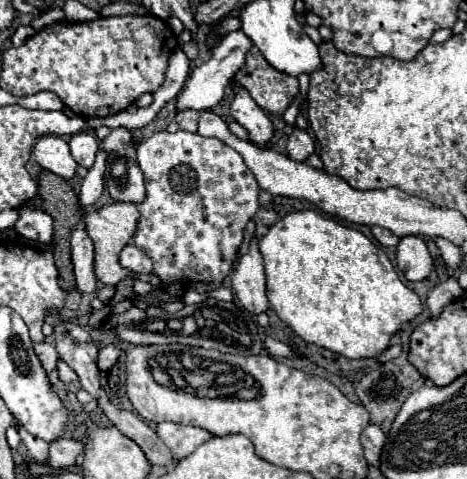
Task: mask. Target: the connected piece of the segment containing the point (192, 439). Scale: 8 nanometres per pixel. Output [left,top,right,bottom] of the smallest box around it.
[156,422,212,462]

